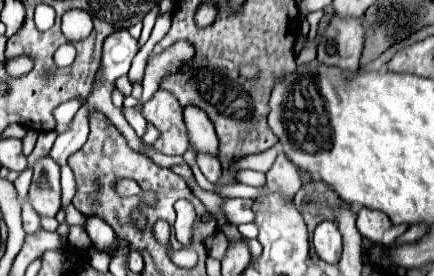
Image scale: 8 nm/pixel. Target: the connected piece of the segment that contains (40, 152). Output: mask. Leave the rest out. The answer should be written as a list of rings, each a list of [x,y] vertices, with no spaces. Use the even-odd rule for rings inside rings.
[[[55,130],[48,132],[40,132],[36,141],[36,145],[30,156],[27,157],[28,167],[32,168],[34,163],[42,156],[49,153],[52,148],[57,132]]]

